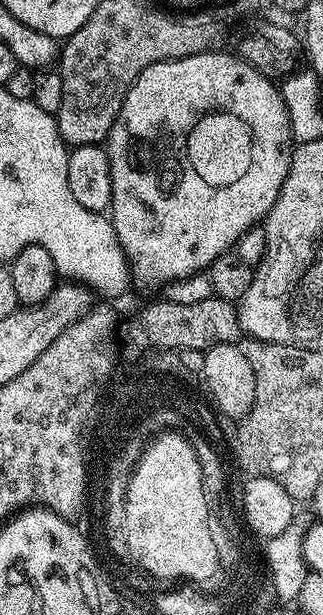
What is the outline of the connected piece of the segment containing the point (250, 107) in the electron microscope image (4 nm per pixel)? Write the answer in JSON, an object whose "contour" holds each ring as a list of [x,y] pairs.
{"contour":[[[228,50],[208,51],[182,59],[152,63],[147,69],[143,69],[143,73],[139,73],[139,77],[125,94],[117,119],[109,130],[107,150],[111,165],[111,201],[108,214],[112,218],[117,240],[136,286],[137,283],[141,287],[161,287],[164,283],[173,285],[179,279],[187,279],[204,272],[220,255],[232,252],[243,233],[247,233],[264,220],[279,197],[279,189],[283,189],[283,181],[289,172],[289,162],[295,146],[287,117],[287,105],[274,80],[256,71],[246,59],[229,54]]]}

